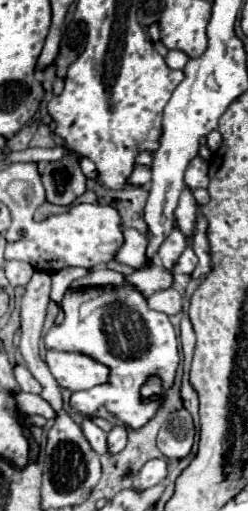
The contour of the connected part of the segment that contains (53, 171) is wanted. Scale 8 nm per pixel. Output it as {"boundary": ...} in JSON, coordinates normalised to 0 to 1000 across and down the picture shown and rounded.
{"boundary":[[[278,295],[238,315],[198,319],[165,346],[190,374],[190,393],[206,397],[278,401],[343,378],[351,346],[319,327],[319,303],[302,295]]]}

